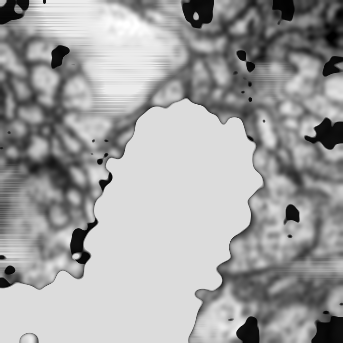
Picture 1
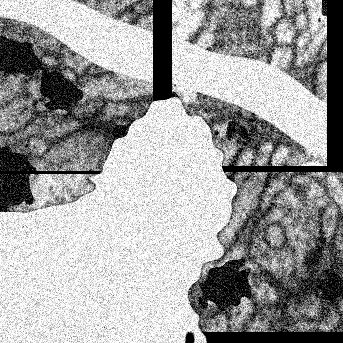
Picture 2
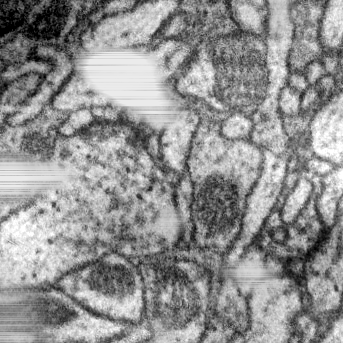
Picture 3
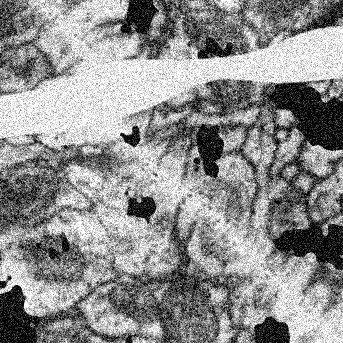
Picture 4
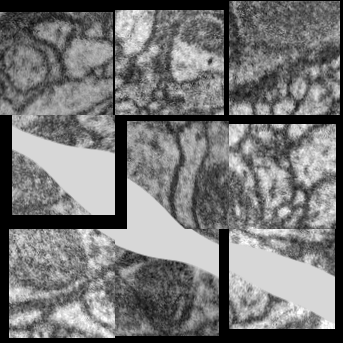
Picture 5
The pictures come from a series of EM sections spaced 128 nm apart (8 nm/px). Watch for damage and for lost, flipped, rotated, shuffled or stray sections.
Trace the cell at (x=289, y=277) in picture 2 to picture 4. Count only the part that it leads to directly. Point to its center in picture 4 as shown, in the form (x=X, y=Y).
(x=290, y=224)

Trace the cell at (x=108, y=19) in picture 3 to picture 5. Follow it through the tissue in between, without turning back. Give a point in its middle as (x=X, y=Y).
(x=83, y=54)

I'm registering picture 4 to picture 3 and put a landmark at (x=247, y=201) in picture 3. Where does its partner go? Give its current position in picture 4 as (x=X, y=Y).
(x=240, y=210)

